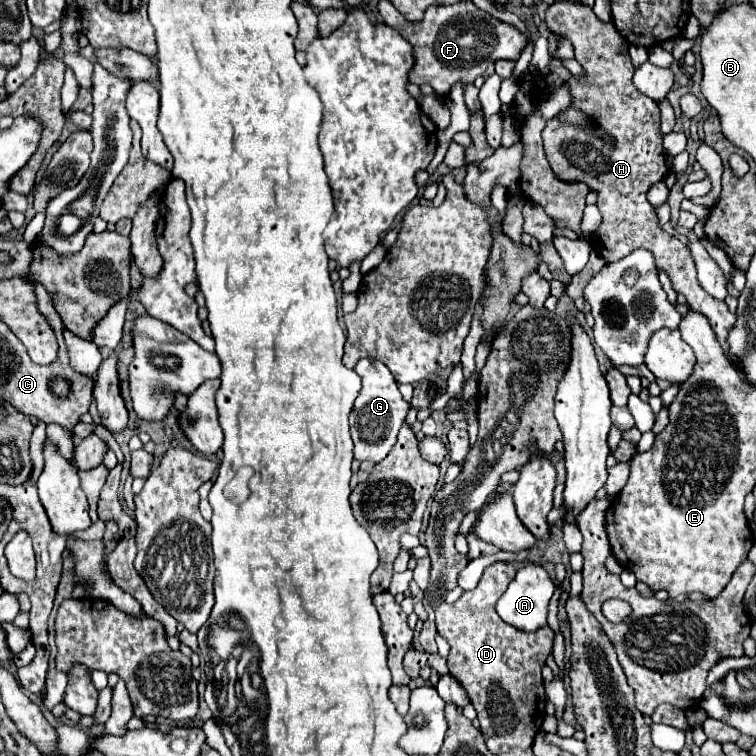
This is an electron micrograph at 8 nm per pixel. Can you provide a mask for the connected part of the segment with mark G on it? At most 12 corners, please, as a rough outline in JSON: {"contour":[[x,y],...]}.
{"contour":[[361,358],[355,458],[377,464],[409,412],[389,368]]}

